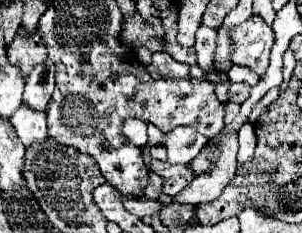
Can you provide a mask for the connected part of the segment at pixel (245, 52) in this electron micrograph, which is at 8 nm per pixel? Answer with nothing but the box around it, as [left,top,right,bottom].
[229,17,273,75]

